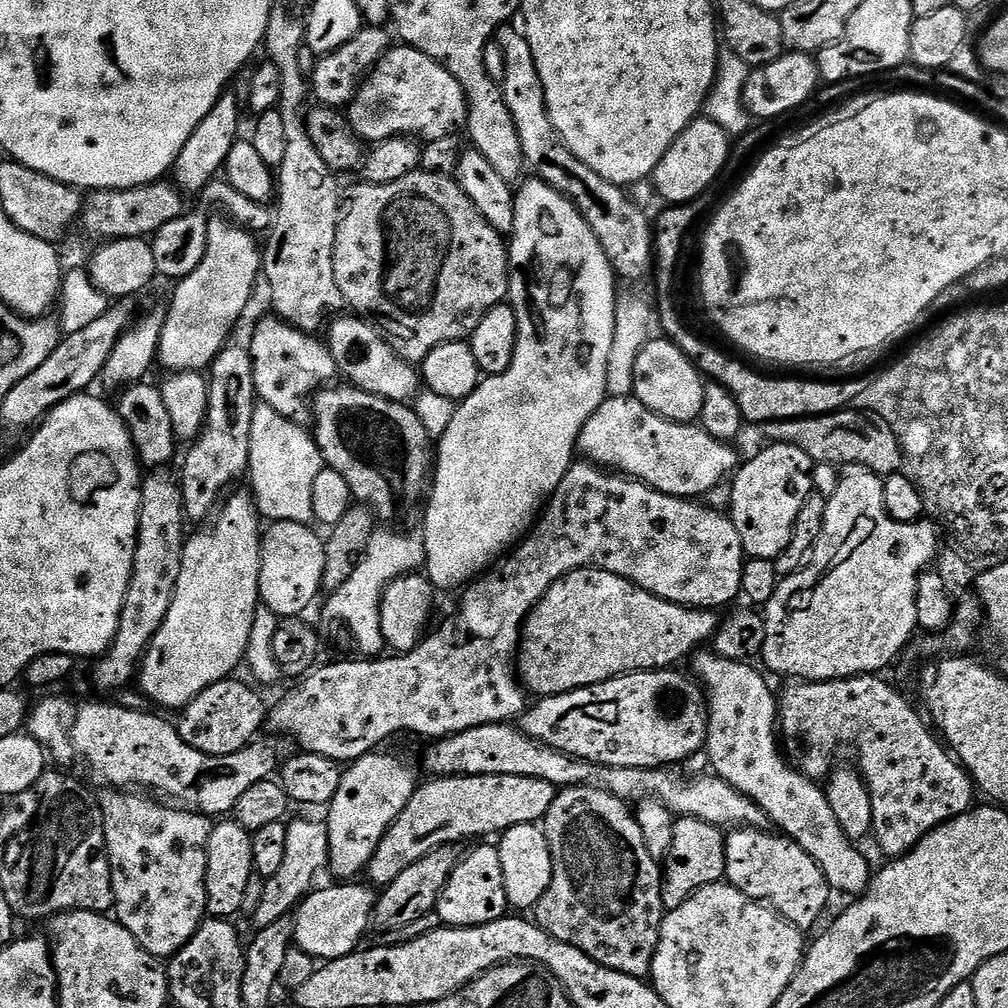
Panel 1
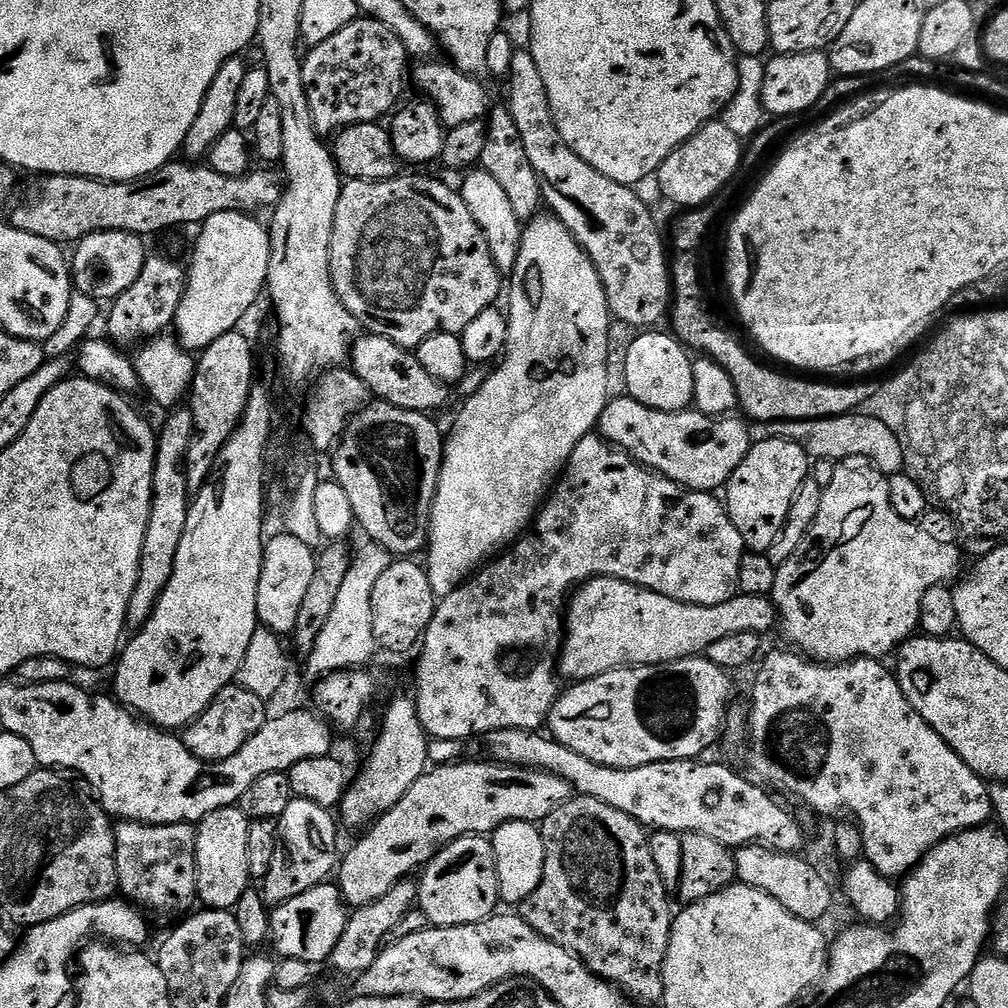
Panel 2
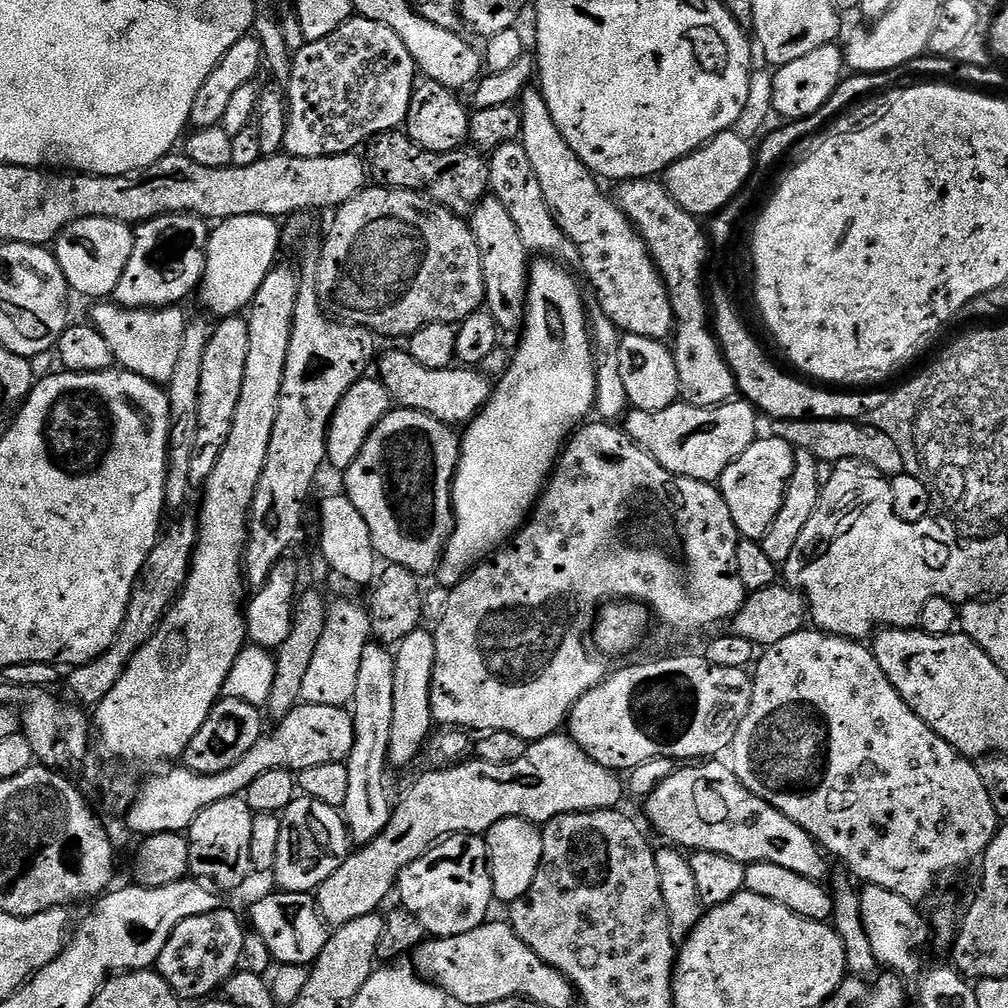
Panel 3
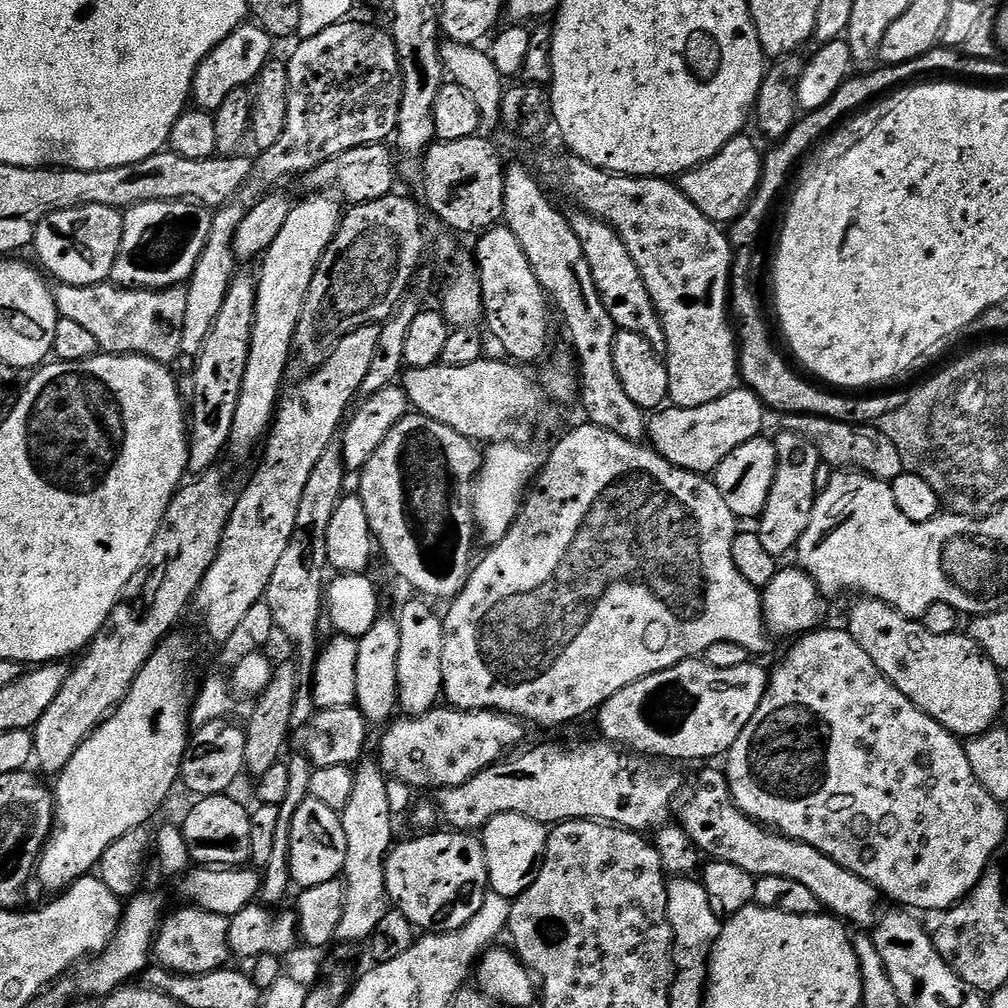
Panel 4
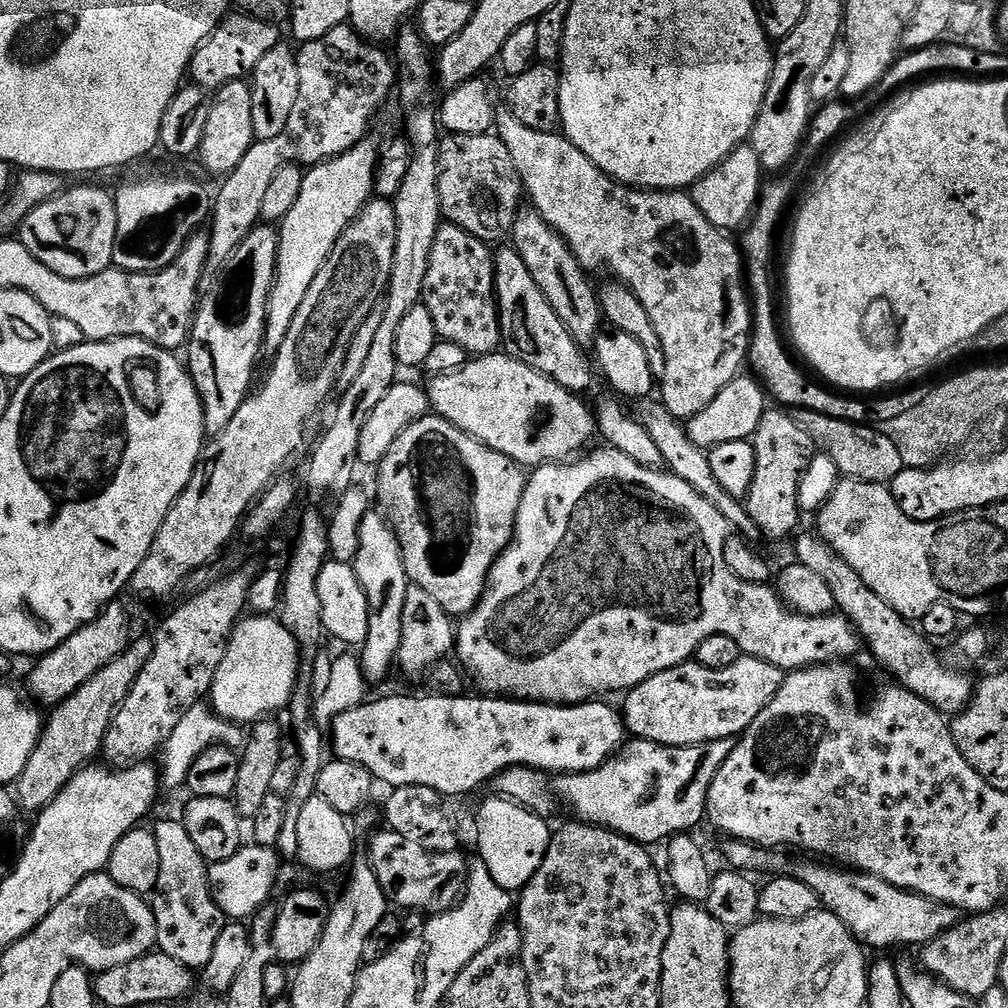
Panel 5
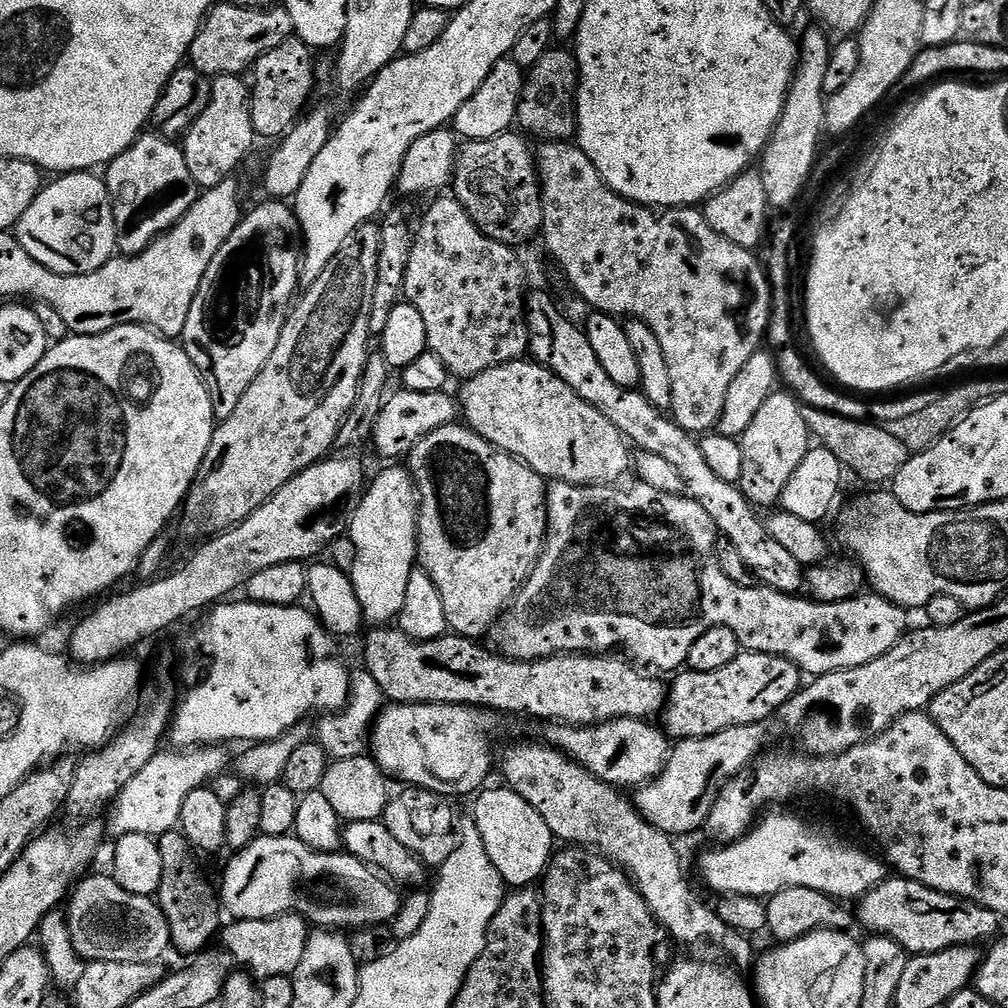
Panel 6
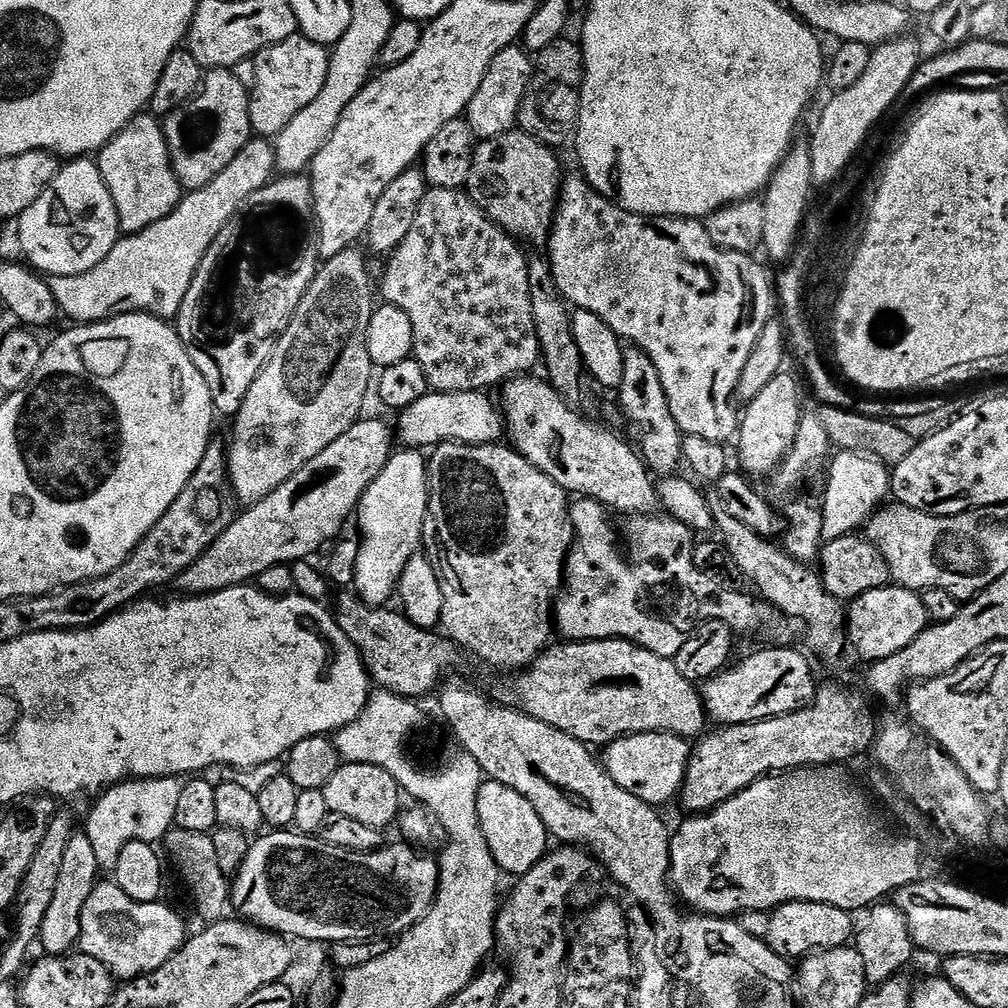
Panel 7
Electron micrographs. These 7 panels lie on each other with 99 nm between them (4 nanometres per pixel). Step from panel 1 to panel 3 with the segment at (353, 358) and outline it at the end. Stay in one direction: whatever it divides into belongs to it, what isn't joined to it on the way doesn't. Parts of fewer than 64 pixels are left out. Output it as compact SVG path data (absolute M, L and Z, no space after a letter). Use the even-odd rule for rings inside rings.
M407 350L400 352L388 352L379 357L378 378L386 386L386 390L392 396L393 401L401 408L413 408L416 412L425 412L436 420L449 426L467 425L473 420L480 409L488 403L492 395L493 385L488 384L484 376L479 376L479 371L468 366L453 366L442 370L430 370L418 362Z

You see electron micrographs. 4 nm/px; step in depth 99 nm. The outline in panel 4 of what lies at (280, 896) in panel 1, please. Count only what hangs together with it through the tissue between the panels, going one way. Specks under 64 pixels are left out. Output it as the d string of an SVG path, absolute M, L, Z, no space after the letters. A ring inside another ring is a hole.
M311 798L298 806L298 814L294 814L294 822L290 826L290 874L293 885L301 889L322 886L322 882L335 880L343 873L346 830L342 830L340 818L341 813Z

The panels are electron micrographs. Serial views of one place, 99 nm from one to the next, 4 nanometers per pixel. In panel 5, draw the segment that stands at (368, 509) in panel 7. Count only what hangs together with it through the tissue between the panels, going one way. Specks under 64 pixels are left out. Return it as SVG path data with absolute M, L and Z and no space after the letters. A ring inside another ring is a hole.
M369 510L362 518L362 530L358 534L358 554L354 561L358 582L369 603L369 630L358 652L360 669L369 685L380 684L397 663L402 642L402 610L406 606L406 594L410 581L402 562L402 550L392 528L392 522L383 511Z

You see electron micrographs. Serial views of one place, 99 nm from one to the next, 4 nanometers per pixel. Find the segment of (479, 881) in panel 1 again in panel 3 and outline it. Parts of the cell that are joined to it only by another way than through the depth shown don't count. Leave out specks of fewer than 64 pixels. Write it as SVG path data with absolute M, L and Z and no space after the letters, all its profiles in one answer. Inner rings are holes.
M465 834L440 841L402 870L399 896L399 903L422 922L429 937L457 936L479 928L489 919L488 911L494 905L487 839L480 834Z

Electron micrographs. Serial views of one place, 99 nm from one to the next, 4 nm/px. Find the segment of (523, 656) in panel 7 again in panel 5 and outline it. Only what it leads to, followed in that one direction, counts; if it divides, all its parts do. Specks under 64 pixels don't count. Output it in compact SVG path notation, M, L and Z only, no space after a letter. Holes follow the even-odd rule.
M429 414L423 416L418 422L414 422L414 426L402 430L402 434L398 434L398 442L394 442L394 446L390 446L386 458L378 465L377 472L380 473L376 476L376 488L380 491L380 500L385 504L383 507L386 509L386 515L391 520L392 528L396 532L396 537L400 543L402 562L406 566L409 581L415 587L426 590L426 594L432 595L438 601L438 606L442 606L442 610L446 610L449 616L453 618L467 616L469 612L476 609L476 603L480 601L480 597L486 591L488 571L492 569L492 563L508 549L508 544L512 540L518 506L522 502L522 494L524 493L525 469L521 465L515 464L510 458L503 456L501 452L490 450L473 436L468 436L462 430L458 430L441 416Z

